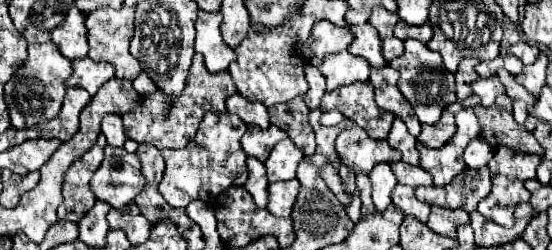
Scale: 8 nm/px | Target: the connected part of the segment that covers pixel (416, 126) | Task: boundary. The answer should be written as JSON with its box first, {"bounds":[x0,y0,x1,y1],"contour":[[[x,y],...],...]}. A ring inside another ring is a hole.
{"bounds":[369,66,421,136],"contour":[[[383,66],[383,68],[371,68],[371,78],[369,82],[375,86],[375,102],[383,108],[393,112],[395,116],[399,116],[405,124],[407,130],[413,136],[419,136],[421,132],[421,124],[415,118],[415,112],[411,110],[411,104],[403,98],[403,94],[397,88],[397,80],[399,80],[399,72],[393,70],[391,66]]]}

